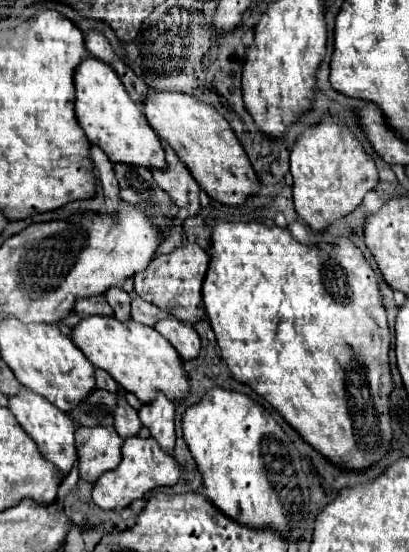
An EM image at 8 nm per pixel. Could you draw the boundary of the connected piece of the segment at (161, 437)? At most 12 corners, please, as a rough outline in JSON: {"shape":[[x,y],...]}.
{"shape":[[163,393],[139,409],[165,451],[175,445],[175,405]]}

